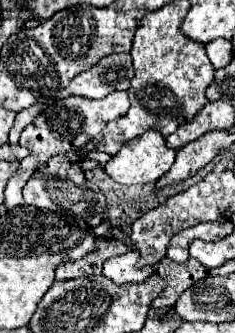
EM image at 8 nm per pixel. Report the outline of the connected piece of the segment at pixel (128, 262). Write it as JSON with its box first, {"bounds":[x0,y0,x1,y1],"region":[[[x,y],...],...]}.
{"bounds":[103,252,155,284],"region":[[[129,252],[123,256],[115,256],[109,262],[105,262],[103,274],[109,276],[115,284],[139,284],[145,282],[147,278],[151,278],[155,274],[155,266],[145,266],[145,268],[137,268],[137,252]]]}

